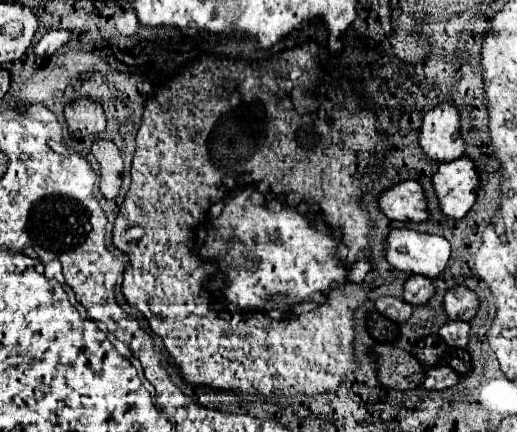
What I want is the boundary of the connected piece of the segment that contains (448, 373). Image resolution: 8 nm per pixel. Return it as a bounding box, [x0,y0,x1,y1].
[423,365,459,391]

